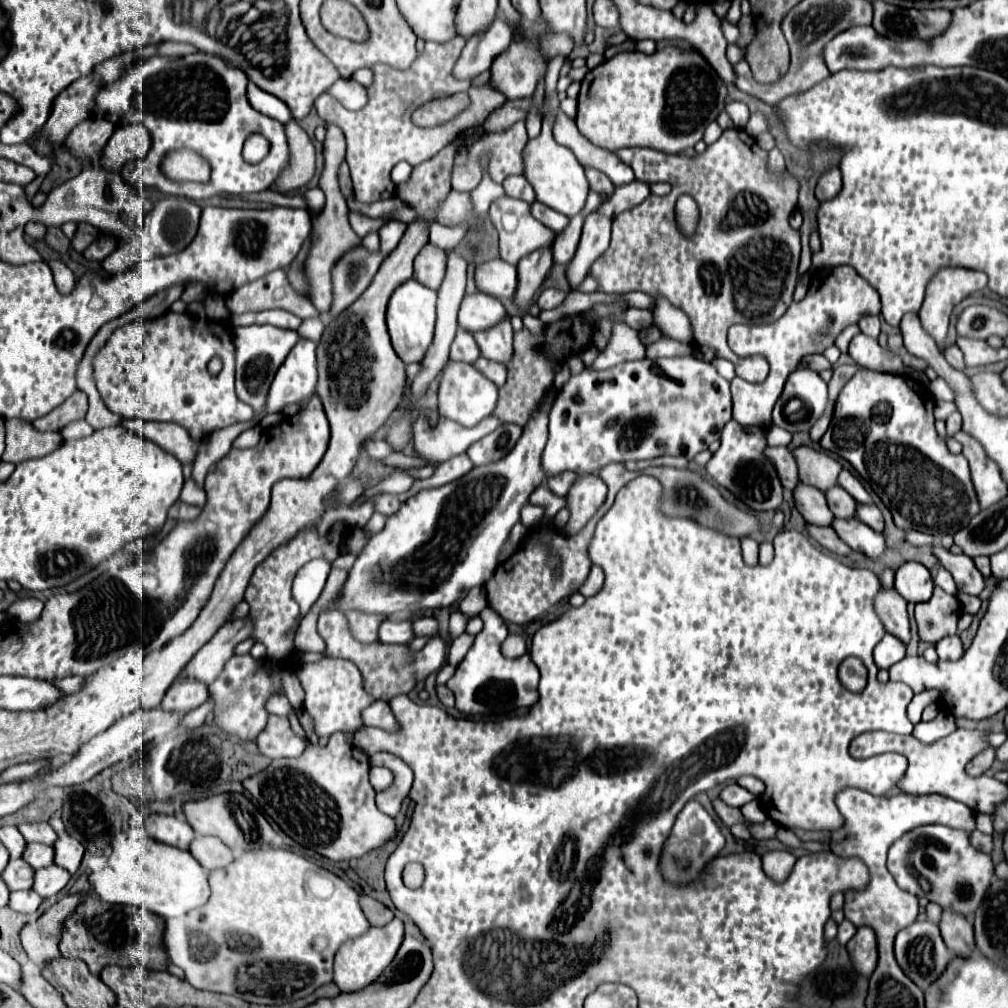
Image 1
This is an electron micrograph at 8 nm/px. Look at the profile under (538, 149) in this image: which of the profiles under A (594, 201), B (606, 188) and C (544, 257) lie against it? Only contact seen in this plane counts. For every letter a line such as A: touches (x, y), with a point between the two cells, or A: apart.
A: touches (585, 201)
B: touches (586, 178)
C: apart

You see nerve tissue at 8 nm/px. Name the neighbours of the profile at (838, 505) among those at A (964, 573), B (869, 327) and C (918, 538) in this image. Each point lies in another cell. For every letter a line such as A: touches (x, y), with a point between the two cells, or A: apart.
A: apart
B: apart
C: apart

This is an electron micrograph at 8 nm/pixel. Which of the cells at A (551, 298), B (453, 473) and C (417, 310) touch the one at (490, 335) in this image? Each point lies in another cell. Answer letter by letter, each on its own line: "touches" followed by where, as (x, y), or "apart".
A: apart
B: apart
C: apart

